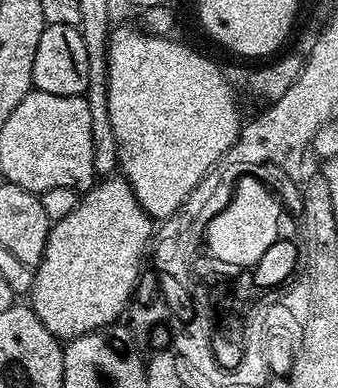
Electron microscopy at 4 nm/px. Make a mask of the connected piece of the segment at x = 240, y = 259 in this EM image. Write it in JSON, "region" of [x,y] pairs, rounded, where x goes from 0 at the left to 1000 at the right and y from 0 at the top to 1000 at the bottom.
{"region":[[[749,446],[701,456],[680,523],[612,577],[604,624],[621,652],[654,678],[683,688],[737,688],[781,662],[822,629],[831,539],[799,487]]]}

